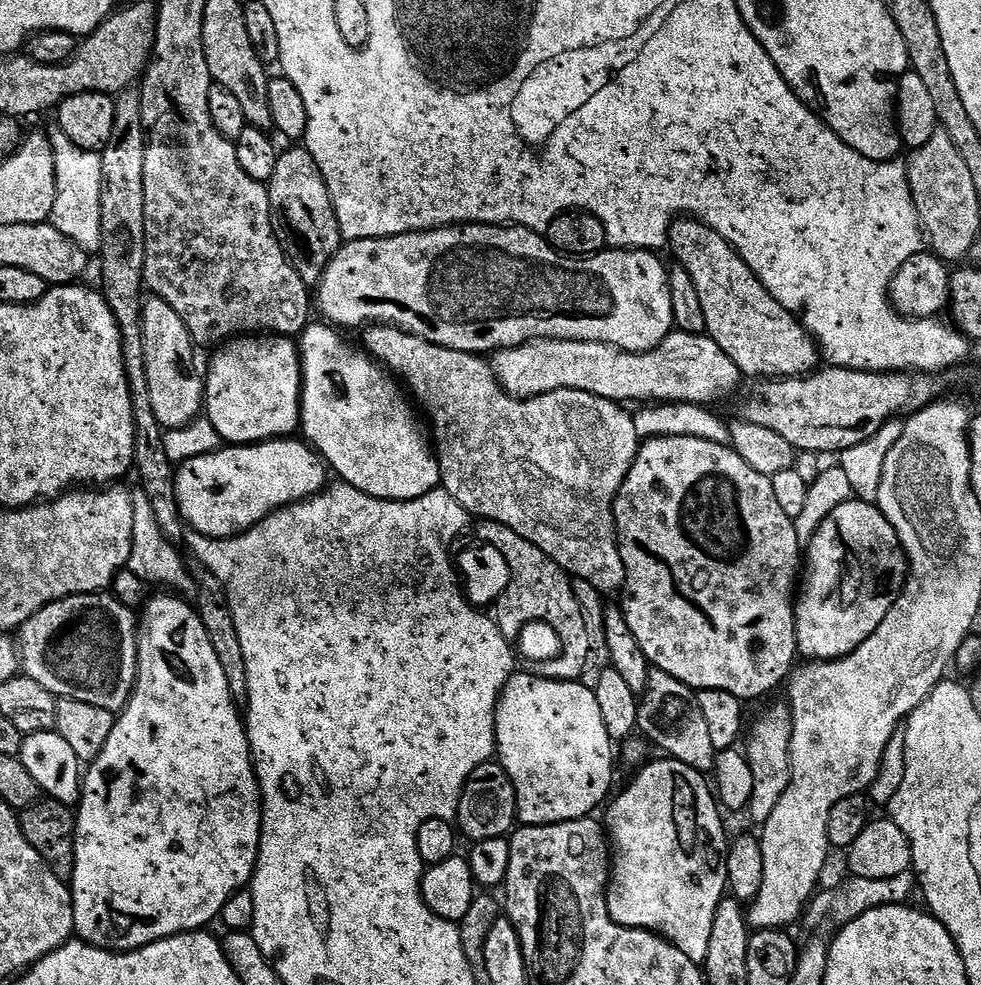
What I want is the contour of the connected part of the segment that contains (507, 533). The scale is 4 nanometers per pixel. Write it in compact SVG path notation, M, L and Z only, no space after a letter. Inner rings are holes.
M493 520L477 523L476 540L496 547L509 563L509 585L494 603L494 619L502 634L510 642L516 642L528 623L540 621L556 628L563 652L546 664L549 680L579 681L584 668L589 665L591 650L590 635L586 634L586 623L578 606L576 589L568 573L563 572L538 546L526 542L522 534L514 534L510 526L502 526Z

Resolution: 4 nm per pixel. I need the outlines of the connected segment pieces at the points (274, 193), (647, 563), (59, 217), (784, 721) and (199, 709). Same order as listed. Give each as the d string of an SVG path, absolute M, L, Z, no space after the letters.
M303 146L289 148L292 148L289 152L280 152L278 166L274 166L274 174L267 181L272 225L299 283L316 286L324 277L332 255L340 249L340 223L332 205L330 190L322 178L322 170L318 170L318 162L314 162L314 158Z
M654 436L650 440L645 440L640 445L638 454L634 458L634 466L630 466L630 474L626 474L626 478L622 482L622 486L616 495L616 502L612 509L616 515L616 535L620 541L620 553L622 554L622 566L624 567L624 586L622 589L622 607L624 617L626 618L626 626L630 626L634 638L638 638L638 646L642 646L642 654L646 654L649 664L657 672L665 672L674 678L678 678L681 682L693 690L705 688L706 690L726 690L730 694L734 694L740 700L751 702L759 696L764 696L767 692L772 692L776 687L783 685L785 681L791 677L794 671L794 665L798 660L798 649L796 647L796 610L794 607L794 597L798 592L798 576L796 580L796 571L802 568L802 543L796 533L794 521L782 511L782 506L778 506L778 498L774 498L774 486L772 485L772 477L766 474L758 474L758 470L753 470L751 466L746 466L746 462L742 462L742 458L736 453L736 449L728 444L719 444L718 442L710 442L706 438L694 438L693 436Z
M60 127L47 133L52 143L56 171L56 197L50 222L89 254L99 253L102 242L102 158L100 152L87 152L62 134Z
M782 701L772 705L752 726L750 726L746 744L745 756L751 763L754 773L754 794L748 807L748 815L757 823L763 826L769 820L774 807L786 788L792 781L792 740L793 740L793 718L792 709Z
M176 594L156 596L143 605L138 620L138 674L136 685L128 705L116 717L114 730L110 730L110 739L106 750L98 754L94 763L87 765L82 776L82 787L76 812L76 865L72 867L70 887L74 906L75 935L86 944L95 948L107 948L110 952L132 952L147 944L176 936L179 932L195 932L209 927L208 923L219 917L220 911L235 892L247 889L256 868L256 859L260 849L260 831L264 810L260 803L260 783L256 777L256 765L252 762L252 748L248 745L248 730L237 705L230 694L226 674L222 671L222 662L214 654L210 634L202 626L195 607L187 599Z

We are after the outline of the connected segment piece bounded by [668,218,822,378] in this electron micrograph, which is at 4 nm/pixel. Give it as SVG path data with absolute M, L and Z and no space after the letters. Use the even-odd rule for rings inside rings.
M677 218L672 221L672 229L668 231L668 248L676 255L675 263L690 274L694 287L698 290L698 298L702 301L702 314L706 317L706 334L726 354L730 354L730 362L738 366L738 370L745 377L760 376L756 378L799 378L817 371L821 363L819 347L812 336L796 319L790 310L782 306L762 286L762 282L746 266L746 262L732 247L710 226L691 218Z

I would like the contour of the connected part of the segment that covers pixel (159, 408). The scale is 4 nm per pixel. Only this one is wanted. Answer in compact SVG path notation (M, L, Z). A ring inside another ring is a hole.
M152 298L144 306L144 345L146 346L146 382L150 382L150 402L154 406L154 414L164 429L186 427L201 415L204 408L205 377L196 369L196 352L192 336L186 330L182 318L166 306L166 302Z

